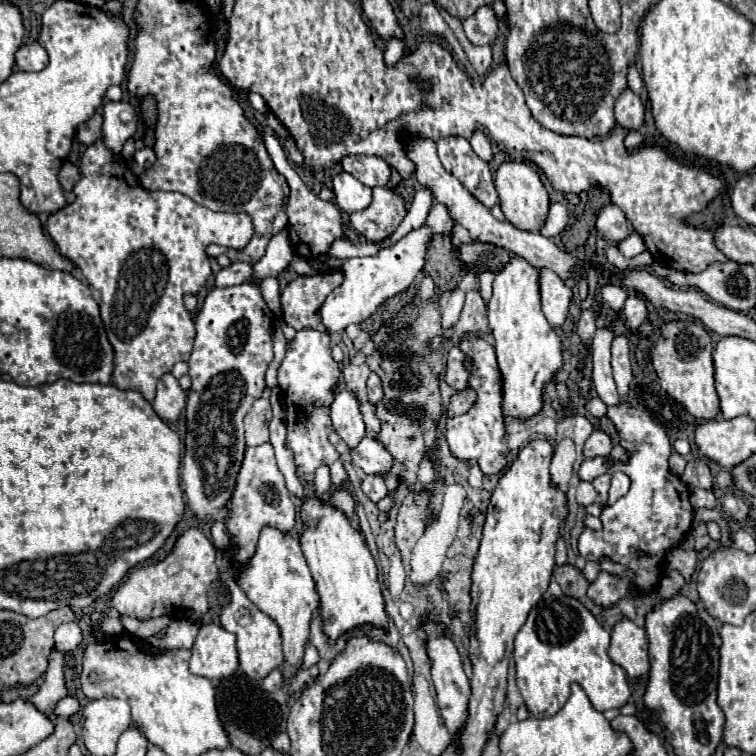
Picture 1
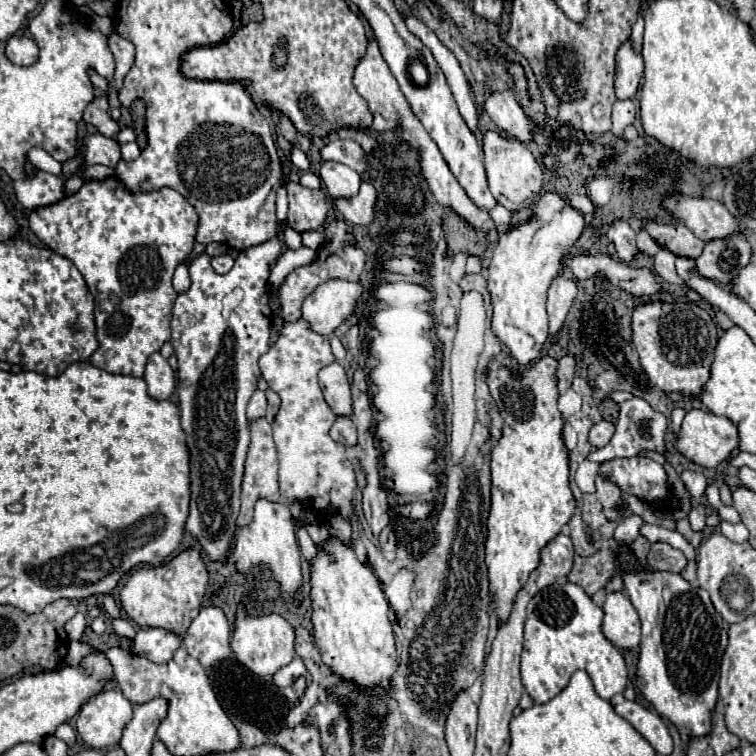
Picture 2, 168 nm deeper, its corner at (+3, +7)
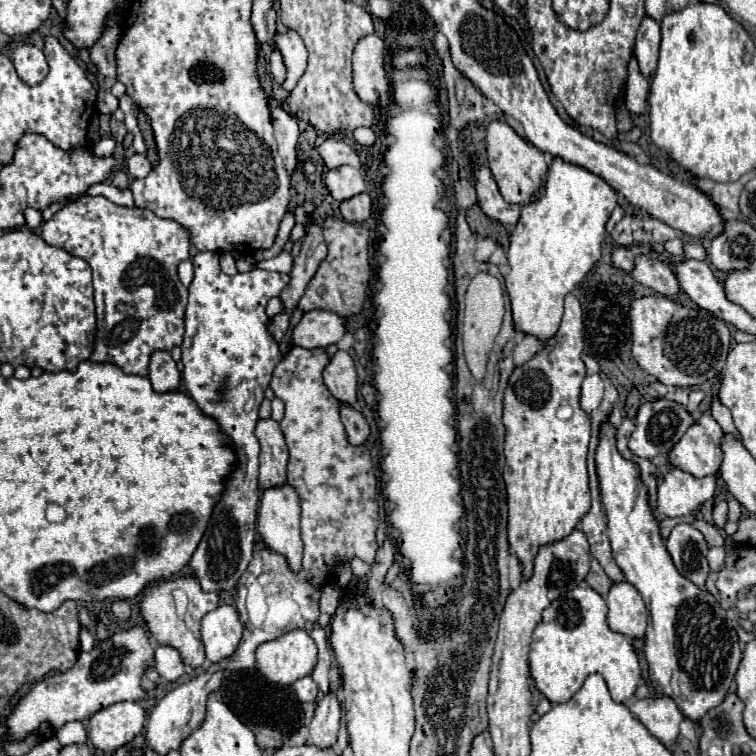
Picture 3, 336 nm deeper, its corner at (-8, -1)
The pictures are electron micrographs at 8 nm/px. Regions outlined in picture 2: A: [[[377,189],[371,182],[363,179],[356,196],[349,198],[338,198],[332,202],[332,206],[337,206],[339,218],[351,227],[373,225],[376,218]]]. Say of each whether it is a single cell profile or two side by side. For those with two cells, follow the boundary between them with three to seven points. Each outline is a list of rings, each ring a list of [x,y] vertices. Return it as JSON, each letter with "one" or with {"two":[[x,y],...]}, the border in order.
{"A":"one"}

